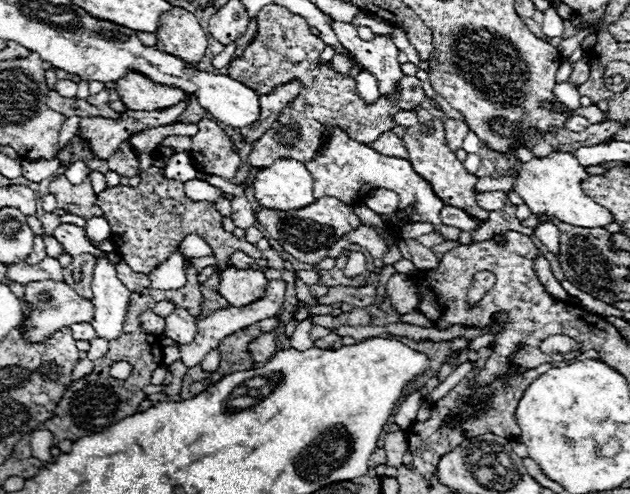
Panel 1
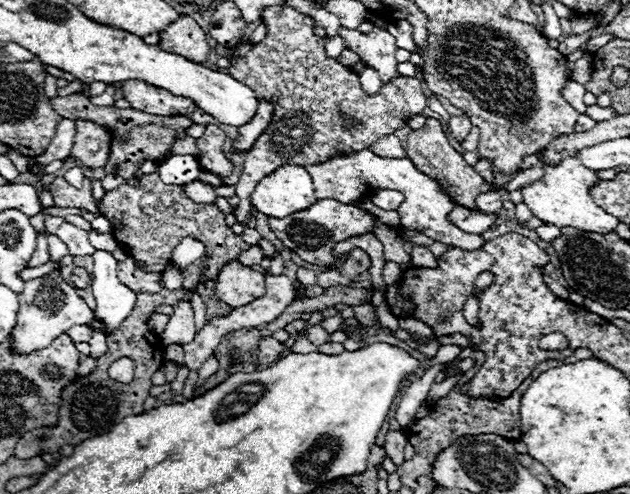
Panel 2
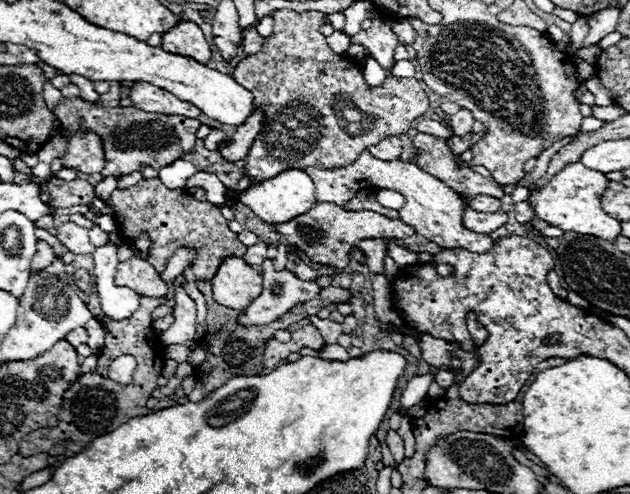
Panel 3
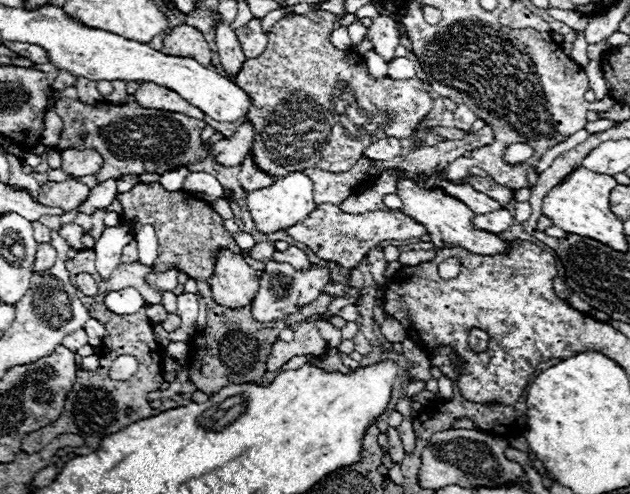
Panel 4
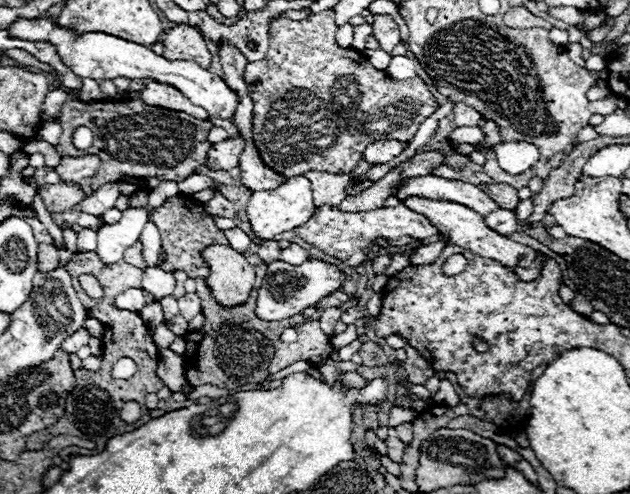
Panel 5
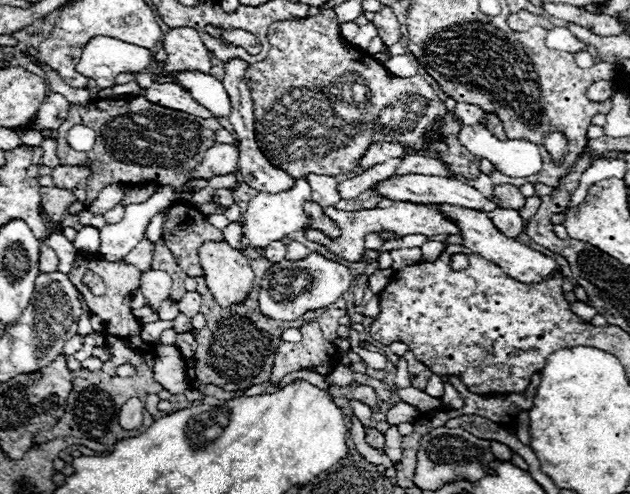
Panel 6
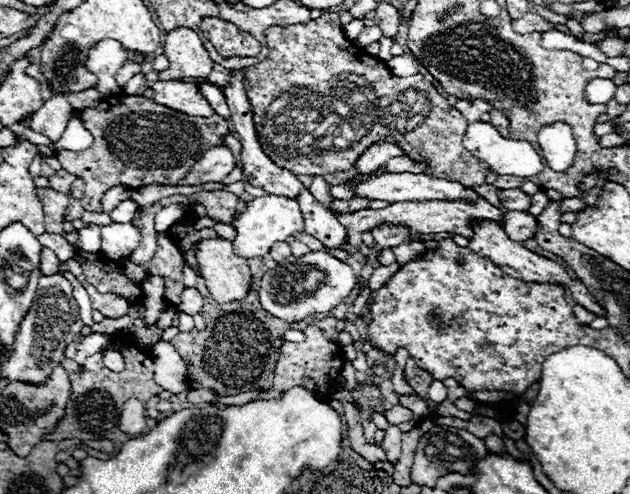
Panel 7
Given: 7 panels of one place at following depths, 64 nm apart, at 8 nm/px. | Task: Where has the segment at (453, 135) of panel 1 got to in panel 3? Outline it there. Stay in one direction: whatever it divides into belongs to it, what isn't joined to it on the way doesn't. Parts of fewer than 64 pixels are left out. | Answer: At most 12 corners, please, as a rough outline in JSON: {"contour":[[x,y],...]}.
{"contour":[[460,108],[452,114],[452,128],[456,136],[472,132],[474,116]]}

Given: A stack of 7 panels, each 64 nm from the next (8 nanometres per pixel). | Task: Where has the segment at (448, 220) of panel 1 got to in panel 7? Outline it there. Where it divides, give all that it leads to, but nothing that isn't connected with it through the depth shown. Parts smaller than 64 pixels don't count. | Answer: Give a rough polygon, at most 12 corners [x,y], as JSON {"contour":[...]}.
{"contour":[[506,212],[504,230],[514,242],[534,238],[536,216]]}

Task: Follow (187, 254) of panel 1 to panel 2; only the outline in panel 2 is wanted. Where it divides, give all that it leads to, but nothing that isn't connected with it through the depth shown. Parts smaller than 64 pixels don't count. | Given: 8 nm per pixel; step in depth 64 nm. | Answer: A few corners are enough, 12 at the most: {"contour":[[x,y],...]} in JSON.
{"contour":[[184,238],[170,262],[184,272],[206,254],[202,242]]}

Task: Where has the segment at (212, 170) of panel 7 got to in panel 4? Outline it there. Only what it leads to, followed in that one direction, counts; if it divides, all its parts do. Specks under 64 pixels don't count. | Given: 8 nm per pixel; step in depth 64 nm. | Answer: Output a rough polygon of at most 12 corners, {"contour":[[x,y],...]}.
{"contour":[[252,122],[238,126],[232,138],[214,142],[218,164],[238,166],[250,152]]}

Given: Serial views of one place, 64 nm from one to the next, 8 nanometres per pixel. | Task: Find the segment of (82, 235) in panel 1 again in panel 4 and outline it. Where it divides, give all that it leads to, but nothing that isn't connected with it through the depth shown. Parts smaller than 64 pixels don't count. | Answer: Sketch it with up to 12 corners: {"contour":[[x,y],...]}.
{"contour":[[72,222],[58,232],[72,248],[84,250],[80,244],[84,228]]}

